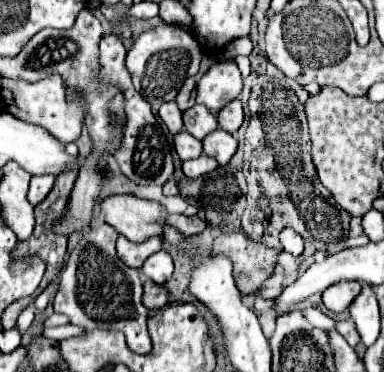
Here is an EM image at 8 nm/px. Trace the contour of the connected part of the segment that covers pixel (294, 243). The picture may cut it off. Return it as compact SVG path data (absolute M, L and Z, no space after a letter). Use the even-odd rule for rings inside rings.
M285 228L279 238L281 238L281 246L285 252L289 252L293 256L299 256L303 252L303 238L295 230Z

